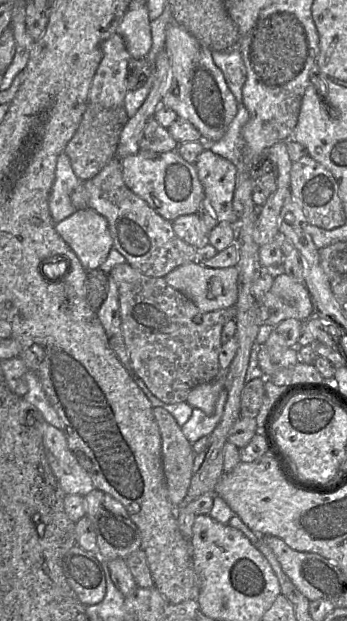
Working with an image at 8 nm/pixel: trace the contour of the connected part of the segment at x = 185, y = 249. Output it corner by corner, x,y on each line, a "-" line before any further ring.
112,158
96,176
82,182
88,194
89,208
106,218
113,247
130,265
147,276
165,277
175,268
197,260
196,248
176,235
172,222
160,216
127,187
122,176
121,159

